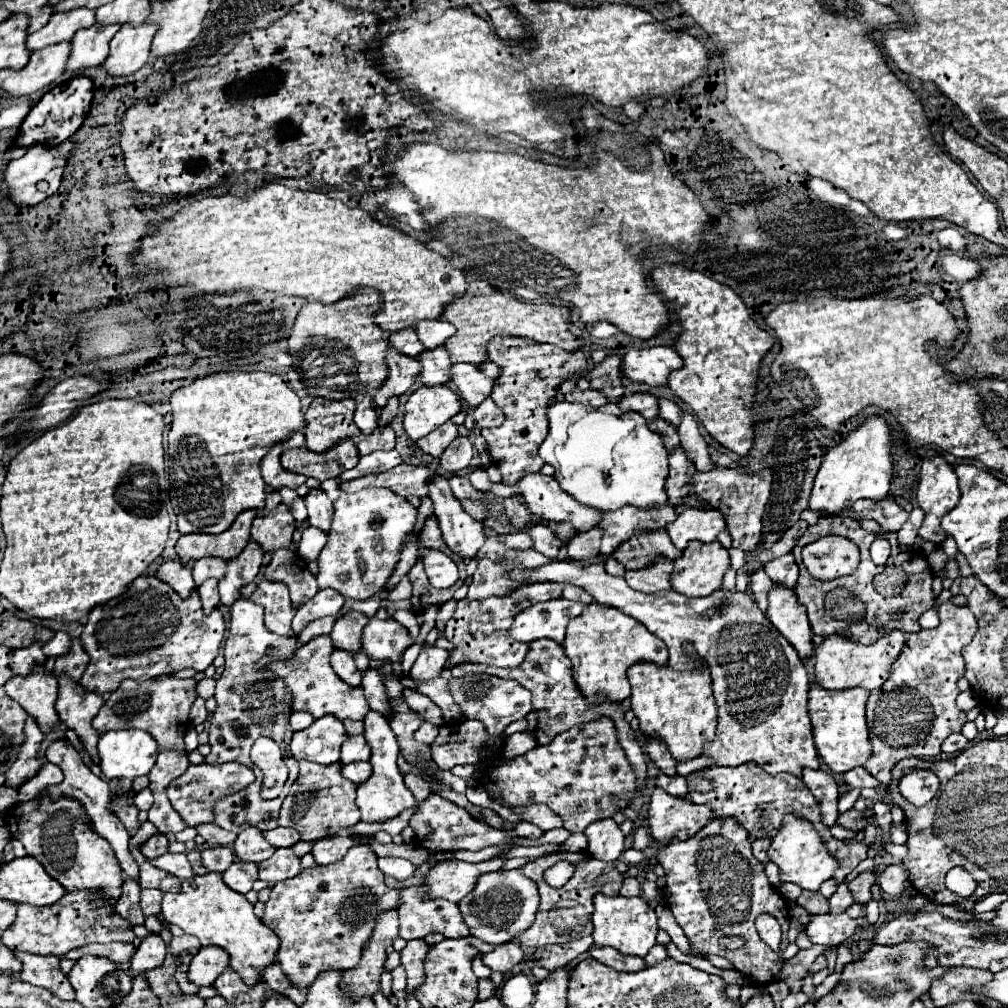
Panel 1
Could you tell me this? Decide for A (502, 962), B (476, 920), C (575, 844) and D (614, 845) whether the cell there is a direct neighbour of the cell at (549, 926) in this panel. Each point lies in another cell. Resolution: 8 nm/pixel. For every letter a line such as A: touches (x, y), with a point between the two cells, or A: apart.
A: touches (521, 944)
B: touches (539, 900)
C: touches (571, 852)
D: touches (598, 858)

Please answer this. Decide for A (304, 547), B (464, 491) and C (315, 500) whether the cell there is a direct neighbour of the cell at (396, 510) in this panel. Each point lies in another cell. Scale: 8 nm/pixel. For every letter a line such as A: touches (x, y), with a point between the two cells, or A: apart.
A: touches (323, 546)
B: apart
C: touches (332, 517)

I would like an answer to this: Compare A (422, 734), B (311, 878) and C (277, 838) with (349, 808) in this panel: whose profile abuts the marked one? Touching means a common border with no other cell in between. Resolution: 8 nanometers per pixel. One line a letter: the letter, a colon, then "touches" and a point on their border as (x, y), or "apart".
A: apart
B: apart
C: touches (293, 829)

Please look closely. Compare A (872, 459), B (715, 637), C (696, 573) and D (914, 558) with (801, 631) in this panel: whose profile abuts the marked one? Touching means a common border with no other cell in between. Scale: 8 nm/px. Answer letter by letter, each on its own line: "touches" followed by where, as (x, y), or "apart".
A: apart
B: touches (783, 637)
C: apart
D: touches (805, 611)

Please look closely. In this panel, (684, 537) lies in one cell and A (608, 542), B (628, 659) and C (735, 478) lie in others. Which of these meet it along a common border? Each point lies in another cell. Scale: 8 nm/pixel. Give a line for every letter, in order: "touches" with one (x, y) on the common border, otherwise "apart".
A: touches (674, 519)
B: apart
C: touches (723, 512)

